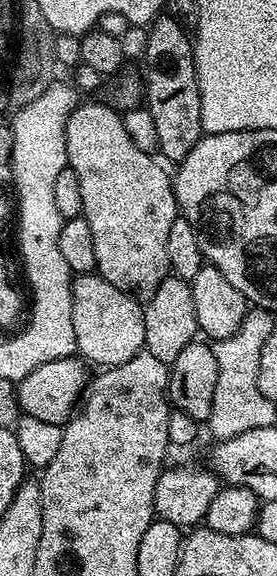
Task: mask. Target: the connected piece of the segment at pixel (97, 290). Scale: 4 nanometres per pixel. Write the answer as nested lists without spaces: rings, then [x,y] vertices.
[[[97,274],[75,275],[70,289],[72,330],[76,330],[77,355],[83,361],[98,364],[99,369],[111,368],[136,358],[145,349],[143,305],[135,297]]]

